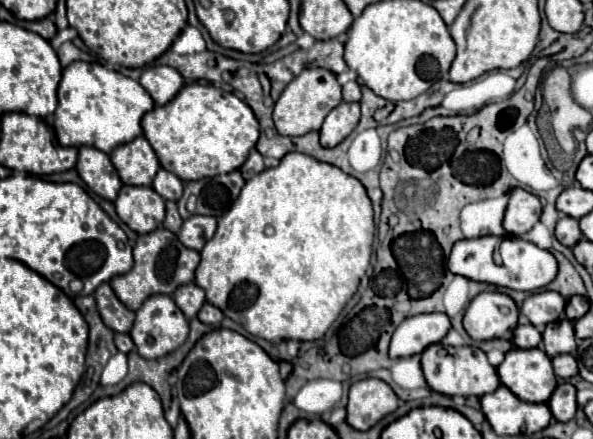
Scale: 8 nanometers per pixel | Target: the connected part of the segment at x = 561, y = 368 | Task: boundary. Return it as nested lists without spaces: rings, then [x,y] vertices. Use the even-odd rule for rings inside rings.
[[[559,354],[551,362],[553,362],[553,370],[555,370],[557,378],[567,380],[577,374],[577,360],[571,354]]]

